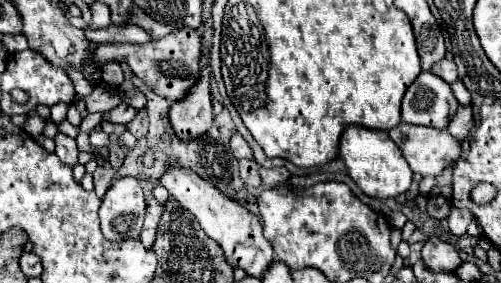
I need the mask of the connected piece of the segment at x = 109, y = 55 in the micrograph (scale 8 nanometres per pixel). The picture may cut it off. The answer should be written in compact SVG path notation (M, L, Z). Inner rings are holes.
M177 29L175 33L169 33L167 37L161 39L151 39L143 45L97 45L95 49L95 61L107 63L111 59L115 61L127 61L131 71L157 95L169 99L169 101L179 101L185 97L185 93L197 83L199 79L199 57L201 57L201 37L195 29Z

